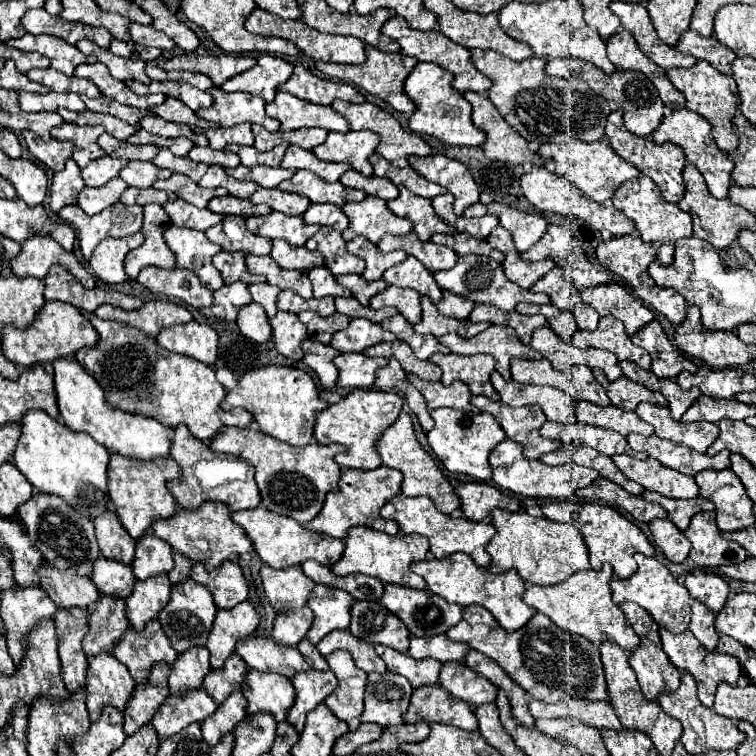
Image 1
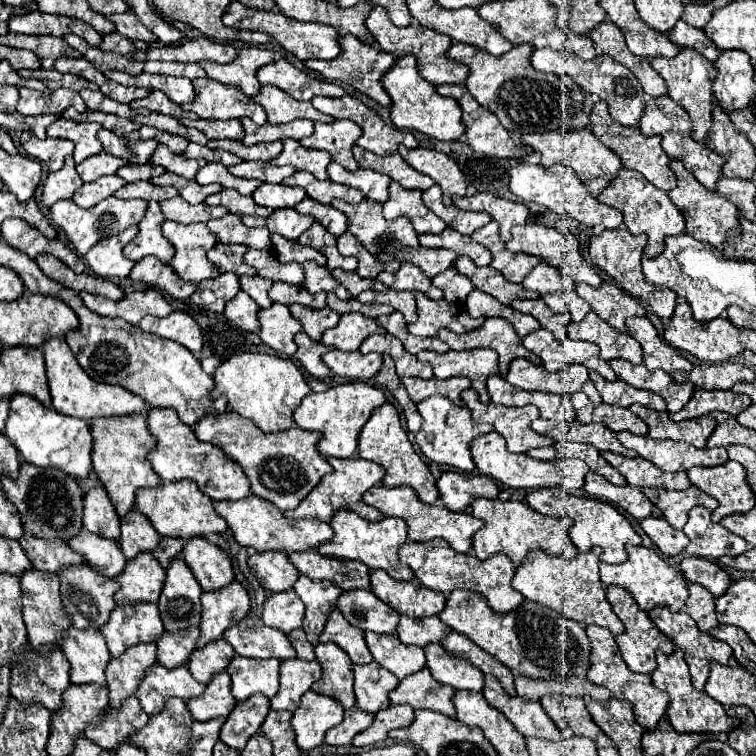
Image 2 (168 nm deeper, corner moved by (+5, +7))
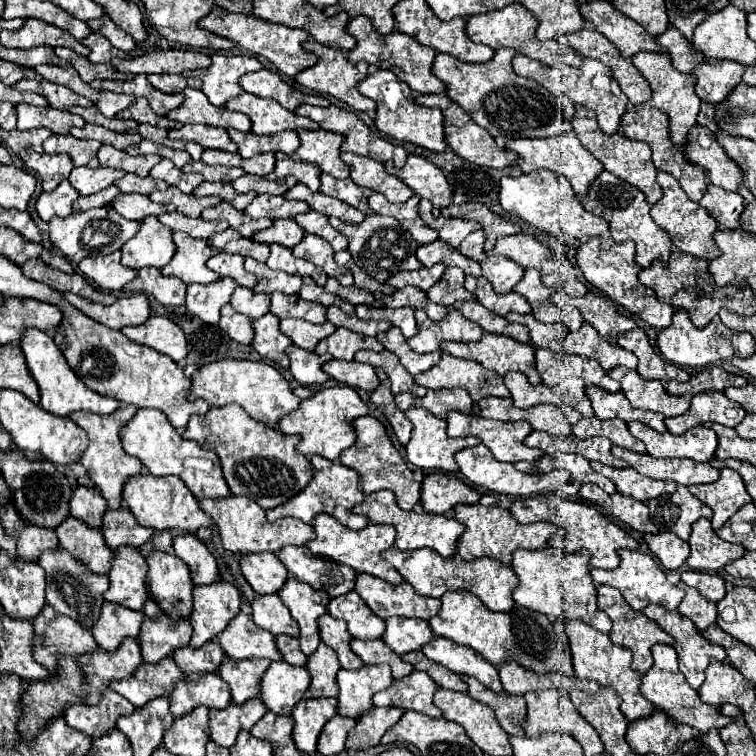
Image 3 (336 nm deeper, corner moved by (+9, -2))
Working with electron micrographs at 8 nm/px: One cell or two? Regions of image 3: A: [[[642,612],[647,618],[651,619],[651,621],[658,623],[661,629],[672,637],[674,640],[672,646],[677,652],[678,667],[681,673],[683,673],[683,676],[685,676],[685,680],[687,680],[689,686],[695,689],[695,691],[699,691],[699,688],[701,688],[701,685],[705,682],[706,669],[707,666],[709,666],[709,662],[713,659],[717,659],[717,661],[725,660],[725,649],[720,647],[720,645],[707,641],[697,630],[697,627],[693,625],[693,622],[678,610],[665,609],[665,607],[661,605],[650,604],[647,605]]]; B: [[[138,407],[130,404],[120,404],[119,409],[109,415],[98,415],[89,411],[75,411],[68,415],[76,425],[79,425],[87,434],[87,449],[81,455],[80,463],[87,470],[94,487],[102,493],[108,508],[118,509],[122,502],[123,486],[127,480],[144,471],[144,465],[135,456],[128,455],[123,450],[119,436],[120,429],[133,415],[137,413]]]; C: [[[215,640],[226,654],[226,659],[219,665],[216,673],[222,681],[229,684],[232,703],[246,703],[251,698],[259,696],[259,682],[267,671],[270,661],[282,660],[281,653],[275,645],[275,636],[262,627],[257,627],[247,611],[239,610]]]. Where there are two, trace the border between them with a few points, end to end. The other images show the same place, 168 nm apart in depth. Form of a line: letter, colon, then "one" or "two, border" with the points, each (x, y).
A: one
B: one
C: two, border (226, 658), (267, 658), (270, 660)

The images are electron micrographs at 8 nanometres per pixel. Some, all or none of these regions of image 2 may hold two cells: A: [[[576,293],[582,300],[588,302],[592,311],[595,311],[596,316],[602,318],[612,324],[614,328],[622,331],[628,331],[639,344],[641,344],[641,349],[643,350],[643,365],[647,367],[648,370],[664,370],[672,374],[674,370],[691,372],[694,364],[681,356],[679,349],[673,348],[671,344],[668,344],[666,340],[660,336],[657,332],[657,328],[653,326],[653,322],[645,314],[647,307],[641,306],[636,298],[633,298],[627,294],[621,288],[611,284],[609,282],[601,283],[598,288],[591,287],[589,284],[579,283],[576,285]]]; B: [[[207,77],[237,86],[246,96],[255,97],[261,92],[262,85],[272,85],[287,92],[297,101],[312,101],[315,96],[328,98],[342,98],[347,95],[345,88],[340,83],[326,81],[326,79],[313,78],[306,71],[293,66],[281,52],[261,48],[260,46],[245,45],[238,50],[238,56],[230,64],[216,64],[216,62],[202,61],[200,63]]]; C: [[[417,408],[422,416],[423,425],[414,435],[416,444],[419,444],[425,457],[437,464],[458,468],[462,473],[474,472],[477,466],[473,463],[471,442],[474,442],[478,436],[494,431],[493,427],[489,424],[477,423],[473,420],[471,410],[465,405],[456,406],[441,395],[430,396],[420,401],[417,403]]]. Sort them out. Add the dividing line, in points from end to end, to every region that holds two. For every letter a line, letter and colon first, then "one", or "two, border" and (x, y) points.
A: two, border (644, 315), (630, 316), (625, 321), (627, 330)
B: two, border (283, 56), (263, 65), (256, 72), (256, 77), (262, 84)
C: one

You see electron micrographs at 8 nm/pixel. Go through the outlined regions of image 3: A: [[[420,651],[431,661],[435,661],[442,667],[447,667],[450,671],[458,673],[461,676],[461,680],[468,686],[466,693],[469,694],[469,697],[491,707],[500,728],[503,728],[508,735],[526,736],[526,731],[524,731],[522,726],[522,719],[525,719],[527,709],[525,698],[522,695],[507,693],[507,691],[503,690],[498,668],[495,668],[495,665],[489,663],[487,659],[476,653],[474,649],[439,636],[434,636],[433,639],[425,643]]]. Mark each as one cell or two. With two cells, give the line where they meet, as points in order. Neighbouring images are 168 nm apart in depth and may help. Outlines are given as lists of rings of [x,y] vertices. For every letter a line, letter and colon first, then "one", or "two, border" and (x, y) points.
A: two, border (461, 676), (463, 674), (472, 676), (495, 692), (502, 690)

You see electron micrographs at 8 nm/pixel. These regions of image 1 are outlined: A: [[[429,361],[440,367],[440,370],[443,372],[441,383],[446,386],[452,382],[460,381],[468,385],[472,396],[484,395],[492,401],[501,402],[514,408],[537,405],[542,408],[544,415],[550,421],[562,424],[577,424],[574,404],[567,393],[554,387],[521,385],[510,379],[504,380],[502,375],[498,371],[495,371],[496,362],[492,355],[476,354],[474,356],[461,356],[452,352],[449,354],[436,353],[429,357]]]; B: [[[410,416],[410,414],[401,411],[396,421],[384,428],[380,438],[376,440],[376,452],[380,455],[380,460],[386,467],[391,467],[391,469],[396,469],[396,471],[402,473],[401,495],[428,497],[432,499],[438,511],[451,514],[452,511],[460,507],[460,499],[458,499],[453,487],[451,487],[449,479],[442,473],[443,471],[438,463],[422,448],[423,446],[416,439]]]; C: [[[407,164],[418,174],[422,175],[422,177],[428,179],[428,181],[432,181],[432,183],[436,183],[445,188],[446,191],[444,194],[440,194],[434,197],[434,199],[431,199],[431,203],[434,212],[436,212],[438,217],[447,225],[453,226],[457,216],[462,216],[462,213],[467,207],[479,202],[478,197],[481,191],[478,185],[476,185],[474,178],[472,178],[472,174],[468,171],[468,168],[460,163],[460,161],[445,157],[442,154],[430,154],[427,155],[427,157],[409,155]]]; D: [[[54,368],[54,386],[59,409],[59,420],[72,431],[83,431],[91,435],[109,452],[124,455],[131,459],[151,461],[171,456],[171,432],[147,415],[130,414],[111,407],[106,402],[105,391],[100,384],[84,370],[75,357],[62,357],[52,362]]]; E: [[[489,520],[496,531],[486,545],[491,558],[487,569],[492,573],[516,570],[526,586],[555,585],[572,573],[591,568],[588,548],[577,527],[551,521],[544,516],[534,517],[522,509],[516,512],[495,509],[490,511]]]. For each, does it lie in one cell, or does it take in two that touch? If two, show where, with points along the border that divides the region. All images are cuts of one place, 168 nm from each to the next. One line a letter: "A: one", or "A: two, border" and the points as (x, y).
A: two, border (494, 370), (489, 376), (489, 380), (499, 401)
B: one
C: two, border (446, 191), (453, 196), (452, 210), (456, 216)
D: one
E: one

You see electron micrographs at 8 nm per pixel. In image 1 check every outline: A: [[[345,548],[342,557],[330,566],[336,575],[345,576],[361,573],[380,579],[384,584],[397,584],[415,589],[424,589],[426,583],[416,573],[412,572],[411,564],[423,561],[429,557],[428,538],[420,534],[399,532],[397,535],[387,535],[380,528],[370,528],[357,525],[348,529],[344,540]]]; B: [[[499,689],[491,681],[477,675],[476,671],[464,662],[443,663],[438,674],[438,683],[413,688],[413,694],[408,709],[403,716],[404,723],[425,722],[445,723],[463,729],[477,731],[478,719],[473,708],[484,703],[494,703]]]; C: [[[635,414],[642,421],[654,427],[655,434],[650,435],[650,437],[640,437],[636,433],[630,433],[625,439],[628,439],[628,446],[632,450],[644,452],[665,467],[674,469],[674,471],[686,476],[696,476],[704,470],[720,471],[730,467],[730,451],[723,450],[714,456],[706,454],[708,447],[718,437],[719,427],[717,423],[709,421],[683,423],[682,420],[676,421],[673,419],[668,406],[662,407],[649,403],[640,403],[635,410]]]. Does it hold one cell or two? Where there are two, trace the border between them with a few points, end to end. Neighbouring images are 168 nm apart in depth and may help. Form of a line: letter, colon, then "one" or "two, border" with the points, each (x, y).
A: one
B: two, border (438, 683), (453, 696), (462, 698), (472, 708)
C: two, border (655, 433), (657, 437), (683, 443), (693, 450), (705, 454)

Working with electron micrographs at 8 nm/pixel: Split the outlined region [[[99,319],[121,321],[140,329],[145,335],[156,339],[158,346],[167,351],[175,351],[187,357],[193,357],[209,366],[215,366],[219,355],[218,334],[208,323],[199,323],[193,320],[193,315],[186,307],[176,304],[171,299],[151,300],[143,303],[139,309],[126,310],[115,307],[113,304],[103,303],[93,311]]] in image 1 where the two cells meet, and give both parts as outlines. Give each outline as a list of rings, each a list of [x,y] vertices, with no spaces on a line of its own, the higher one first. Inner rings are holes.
[[[171,299],[151,300],[143,303],[139,309],[126,310],[113,304],[103,303],[93,311],[99,319],[121,321],[140,329],[152,338],[158,336],[162,328],[193,321],[193,315],[186,307]]]
[[[189,323],[162,328],[155,337],[158,346],[167,351],[175,351],[193,357],[209,366],[215,366],[219,355],[218,334],[208,323]]]

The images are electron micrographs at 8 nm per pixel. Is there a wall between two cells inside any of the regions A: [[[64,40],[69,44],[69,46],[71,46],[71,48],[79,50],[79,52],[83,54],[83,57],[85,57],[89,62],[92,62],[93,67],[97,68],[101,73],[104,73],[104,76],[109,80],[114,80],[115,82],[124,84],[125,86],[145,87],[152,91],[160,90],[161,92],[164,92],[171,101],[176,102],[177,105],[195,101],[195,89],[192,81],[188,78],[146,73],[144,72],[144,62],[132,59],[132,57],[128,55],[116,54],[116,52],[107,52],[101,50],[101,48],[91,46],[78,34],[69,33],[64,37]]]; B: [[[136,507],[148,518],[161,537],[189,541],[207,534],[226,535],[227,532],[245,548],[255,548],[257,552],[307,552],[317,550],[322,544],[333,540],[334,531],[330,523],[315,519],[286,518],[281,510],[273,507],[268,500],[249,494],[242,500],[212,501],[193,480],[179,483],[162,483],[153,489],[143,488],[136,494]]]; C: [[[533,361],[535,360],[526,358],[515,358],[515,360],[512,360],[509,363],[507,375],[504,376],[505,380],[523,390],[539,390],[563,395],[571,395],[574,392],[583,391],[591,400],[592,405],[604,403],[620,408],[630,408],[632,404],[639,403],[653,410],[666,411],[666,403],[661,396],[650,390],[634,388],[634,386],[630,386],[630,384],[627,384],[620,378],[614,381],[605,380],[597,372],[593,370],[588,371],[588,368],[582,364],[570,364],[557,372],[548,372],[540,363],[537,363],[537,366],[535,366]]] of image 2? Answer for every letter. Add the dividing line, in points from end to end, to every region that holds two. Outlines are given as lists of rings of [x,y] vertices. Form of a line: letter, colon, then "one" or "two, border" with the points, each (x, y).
A: two, border (143, 70), (137, 75), (132, 75), (119, 69), (107, 70), (104, 73)
B: two, border (214, 501), (214, 510), (225, 520), (229, 531)
C: two, border (589, 371), (588, 377), (596, 387), (602, 402)

